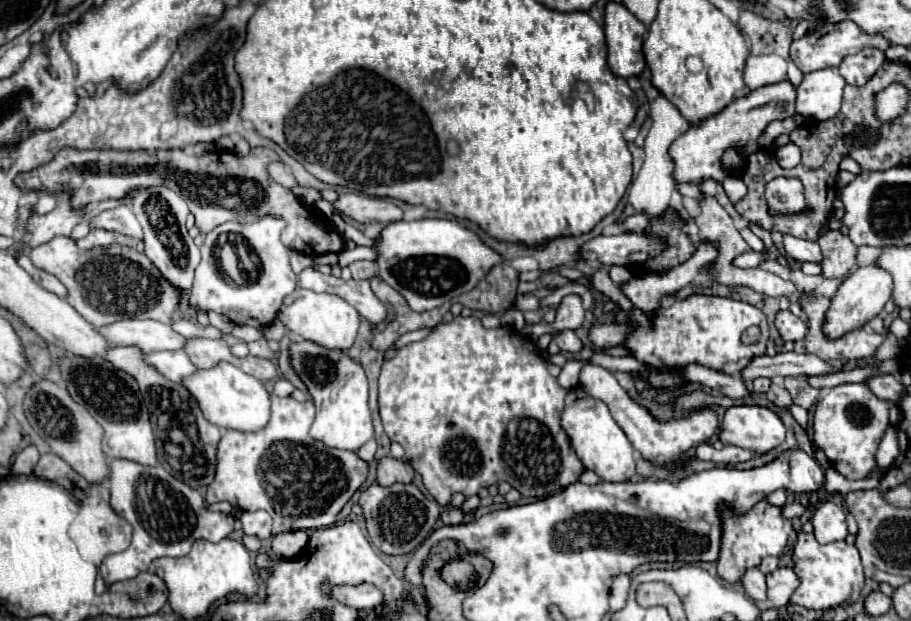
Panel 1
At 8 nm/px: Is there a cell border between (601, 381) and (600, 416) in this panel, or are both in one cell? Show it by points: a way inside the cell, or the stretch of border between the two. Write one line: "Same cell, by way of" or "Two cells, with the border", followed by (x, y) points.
Two cells, with the border (580, 385), (583, 385), (593, 398), (607, 404), (611, 411), (611, 416), (613, 416), (623, 432)

